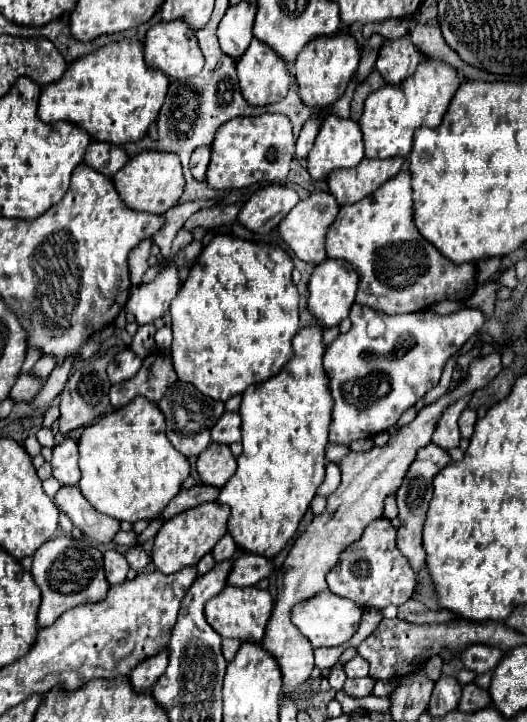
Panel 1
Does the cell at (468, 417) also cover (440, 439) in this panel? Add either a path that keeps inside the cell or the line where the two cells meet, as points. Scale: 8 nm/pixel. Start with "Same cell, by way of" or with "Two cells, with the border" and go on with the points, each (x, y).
Two cells, with the border (462, 438), (458, 427), (458, 419), (459, 416), (463, 413), (463, 410), (468, 409)

